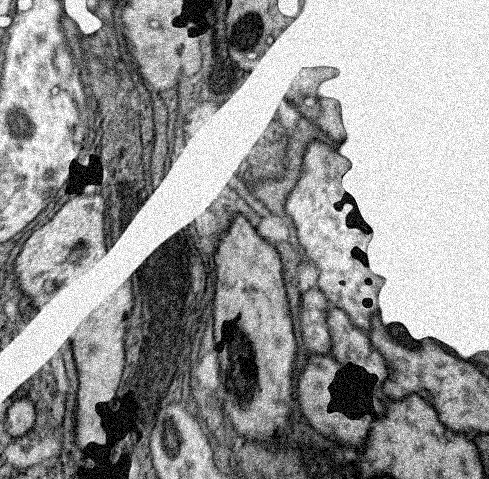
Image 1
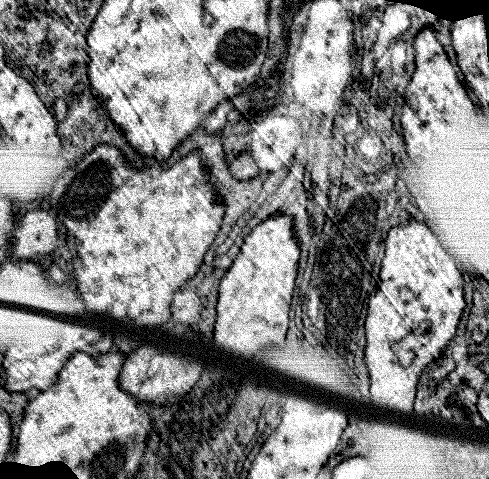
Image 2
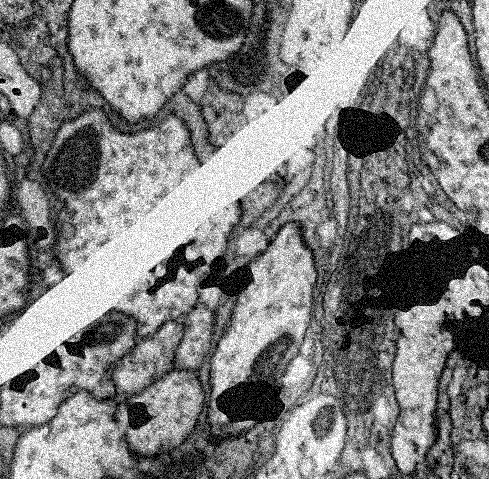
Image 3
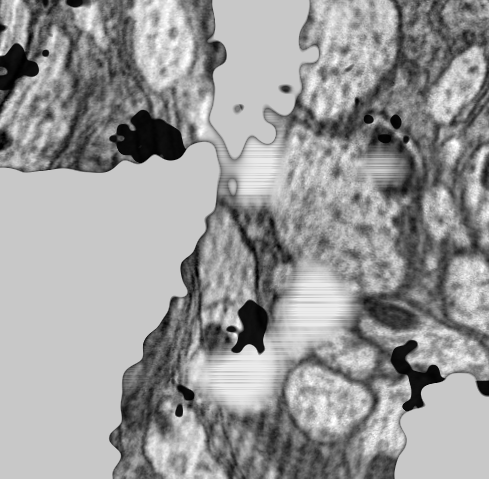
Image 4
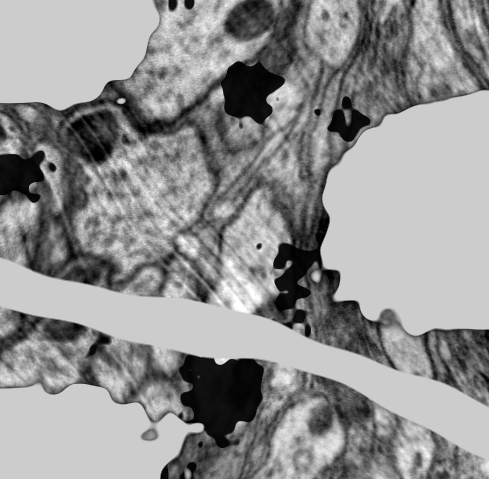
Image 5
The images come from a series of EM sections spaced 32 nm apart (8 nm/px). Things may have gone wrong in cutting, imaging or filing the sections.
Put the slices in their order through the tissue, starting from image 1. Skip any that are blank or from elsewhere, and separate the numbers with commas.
1, 3, 5, 4, 2

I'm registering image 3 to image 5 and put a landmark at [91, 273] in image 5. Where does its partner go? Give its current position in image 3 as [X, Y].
[121, 324]

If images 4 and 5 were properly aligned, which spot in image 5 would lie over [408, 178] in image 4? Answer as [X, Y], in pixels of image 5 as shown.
[76, 142]

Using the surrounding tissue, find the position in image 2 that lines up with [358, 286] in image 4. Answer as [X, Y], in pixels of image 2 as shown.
[113, 307]

